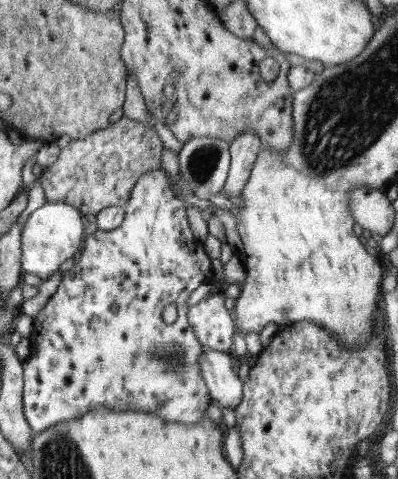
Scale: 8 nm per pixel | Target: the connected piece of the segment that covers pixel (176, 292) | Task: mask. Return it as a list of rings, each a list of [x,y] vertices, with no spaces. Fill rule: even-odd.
[[[164,168],[146,172],[138,180],[136,188],[132,190],[128,204],[124,204],[126,214],[124,214],[122,224],[118,228],[114,228],[114,232],[98,232],[96,230],[86,238],[86,246],[84,246],[84,252],[80,252],[78,262],[74,262],[74,268],[70,268],[68,272],[62,274],[58,290],[52,294],[48,304],[36,314],[34,324],[32,324],[34,326],[32,334],[28,336],[32,350],[30,350],[28,360],[22,362],[22,368],[24,368],[24,416],[32,428],[32,434],[38,434],[46,428],[60,424],[60,422],[76,420],[76,418],[84,416],[86,412],[92,412],[94,408],[110,408],[116,412],[118,410],[122,410],[122,412],[150,412],[150,414],[156,414],[164,420],[182,422],[182,424],[196,424],[202,418],[206,418],[206,410],[212,402],[212,396],[210,396],[210,390],[204,382],[202,368],[200,368],[200,356],[204,354],[204,346],[198,342],[194,328],[188,322],[188,308],[190,306],[186,306],[186,300],[188,300],[190,292],[210,276],[210,260],[208,260],[210,256],[206,254],[206,250],[202,250],[200,242],[192,236],[190,222],[186,222],[186,216],[184,216],[186,204],[172,196],[172,192],[174,192],[172,186],[174,186],[172,176],[168,176],[168,172]],[[168,304],[174,304],[178,310],[176,320],[170,326],[166,326],[160,318],[164,306],[168,306]]]

